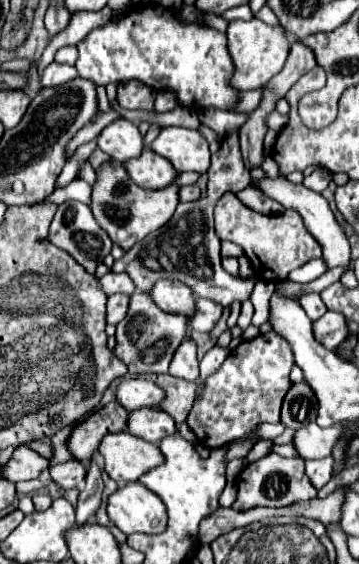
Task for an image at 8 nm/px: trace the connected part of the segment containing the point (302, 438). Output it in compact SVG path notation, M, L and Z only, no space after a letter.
M310 423L294 433L292 445L300 459L322 459L328 457L336 439L342 435L342 425L334 425L330 429L324 429L316 423Z

